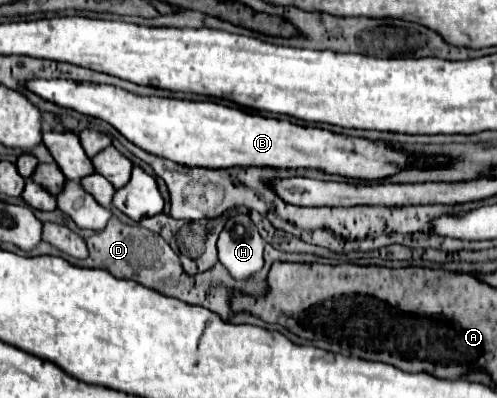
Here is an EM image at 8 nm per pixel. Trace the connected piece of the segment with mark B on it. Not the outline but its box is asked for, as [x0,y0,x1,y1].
[24,79,416,179]

